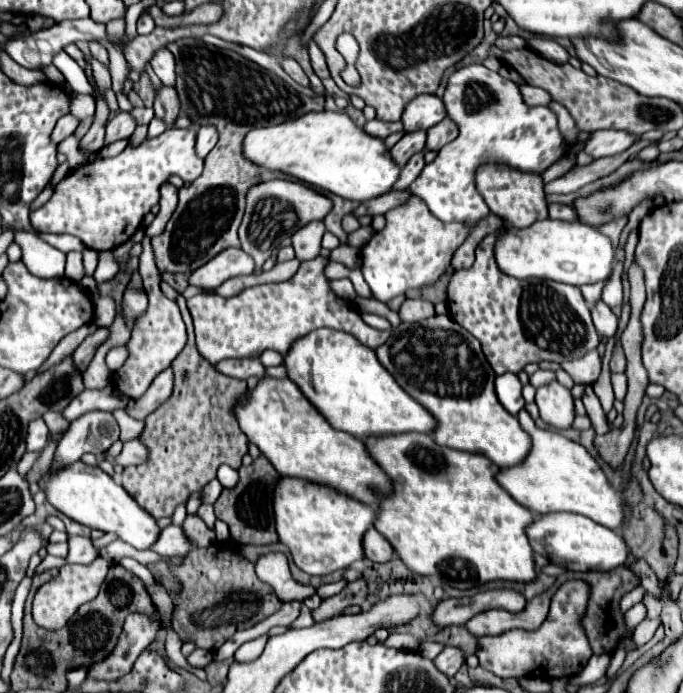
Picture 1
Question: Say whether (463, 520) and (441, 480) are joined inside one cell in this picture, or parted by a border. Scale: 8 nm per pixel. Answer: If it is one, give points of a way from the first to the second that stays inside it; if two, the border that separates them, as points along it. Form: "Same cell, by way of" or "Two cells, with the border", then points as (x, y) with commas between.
Same cell, by way of (450, 501)

